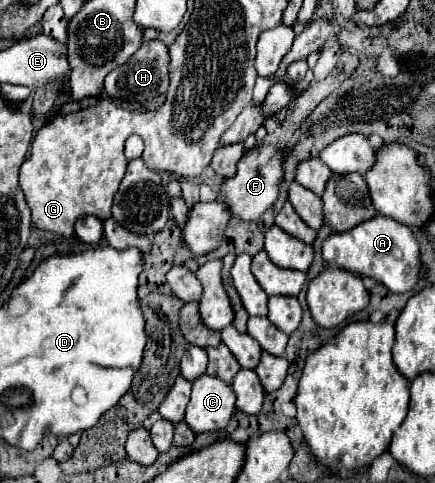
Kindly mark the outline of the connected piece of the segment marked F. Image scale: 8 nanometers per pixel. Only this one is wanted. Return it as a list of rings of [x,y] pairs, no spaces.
[[[256,146],[254,150],[248,150],[242,156],[242,160],[238,162],[236,176],[224,180],[220,186],[222,202],[226,202],[226,208],[230,210],[230,216],[234,220],[254,222],[272,206],[278,196],[278,184],[282,180],[282,162],[284,152],[276,150],[274,146]]]

